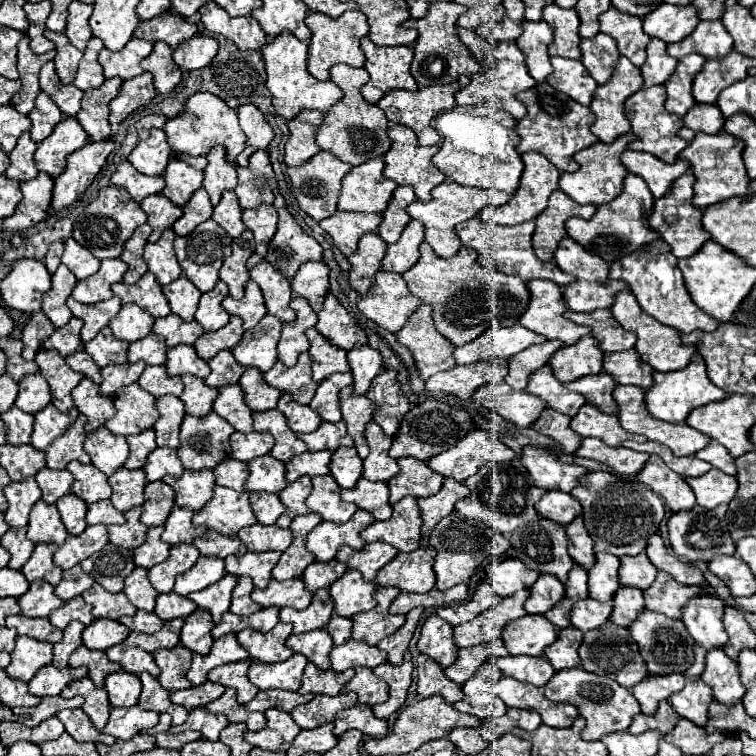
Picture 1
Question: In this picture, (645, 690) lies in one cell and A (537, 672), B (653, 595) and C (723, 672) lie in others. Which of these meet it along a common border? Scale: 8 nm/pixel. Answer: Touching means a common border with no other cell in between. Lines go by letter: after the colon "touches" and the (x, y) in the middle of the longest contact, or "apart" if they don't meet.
A: apart
B: apart
C: apart

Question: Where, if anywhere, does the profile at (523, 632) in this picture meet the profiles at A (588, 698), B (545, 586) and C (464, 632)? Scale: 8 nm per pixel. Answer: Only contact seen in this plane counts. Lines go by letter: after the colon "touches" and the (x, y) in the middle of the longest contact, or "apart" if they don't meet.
A: apart
B: touches (536, 613)
C: touches (511, 623)

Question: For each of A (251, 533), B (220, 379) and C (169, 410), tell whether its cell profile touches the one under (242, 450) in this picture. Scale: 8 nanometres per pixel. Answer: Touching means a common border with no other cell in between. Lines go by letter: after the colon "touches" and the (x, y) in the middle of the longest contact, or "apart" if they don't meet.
A: apart
B: apart
C: apart

